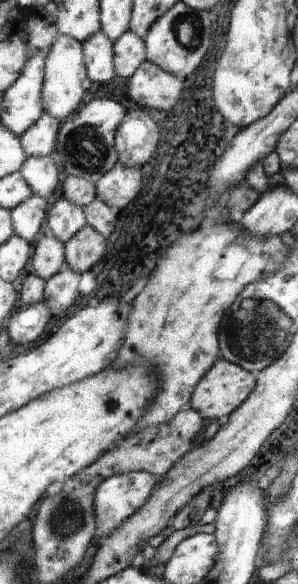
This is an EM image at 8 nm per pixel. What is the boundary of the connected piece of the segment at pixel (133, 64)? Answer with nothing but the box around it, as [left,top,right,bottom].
[115,30,146,78]

